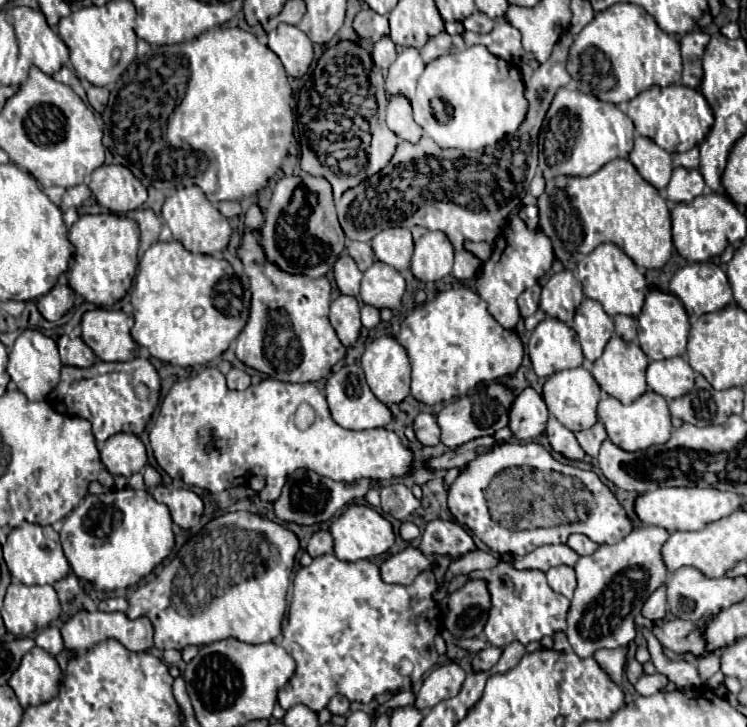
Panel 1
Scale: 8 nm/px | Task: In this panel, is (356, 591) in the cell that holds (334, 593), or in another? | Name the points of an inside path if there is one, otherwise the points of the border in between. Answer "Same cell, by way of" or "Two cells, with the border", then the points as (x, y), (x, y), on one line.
Same cell, by way of (345, 601)

